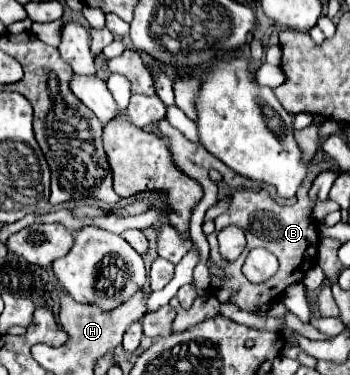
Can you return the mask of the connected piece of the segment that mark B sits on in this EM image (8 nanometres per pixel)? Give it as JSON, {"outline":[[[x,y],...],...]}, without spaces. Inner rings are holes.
{"outline":[[[313,161],[309,167],[307,177],[303,179],[301,189],[298,190],[298,199],[295,205],[291,207],[281,207],[277,205],[277,201],[267,193],[267,191],[251,191],[251,189],[243,189],[233,193],[231,197],[231,207],[219,215],[215,219],[215,231],[207,237],[209,245],[211,245],[211,259],[215,263],[219,263],[219,267],[223,267],[227,271],[227,281],[219,281],[217,277],[213,277],[213,289],[233,289],[235,295],[231,297],[233,303],[237,303],[241,309],[253,311],[255,307],[263,307],[269,303],[275,303],[281,299],[283,291],[287,285],[291,285],[293,281],[301,281],[303,275],[317,263],[317,243],[319,243],[319,225],[313,217],[313,207],[315,203],[309,199],[309,189],[313,185],[313,181],[317,179],[319,173],[323,171],[331,171],[333,165],[329,161]],[[227,225],[239,225],[241,229],[247,231],[247,247],[245,251],[237,257],[237,261],[223,261],[219,257],[219,245],[217,245],[217,233],[227,227]],[[265,245],[265,249],[269,249],[277,259],[279,259],[279,269],[273,277],[269,277],[263,283],[251,283],[243,273],[243,261],[249,253],[249,249],[253,247],[261,247]]]}

